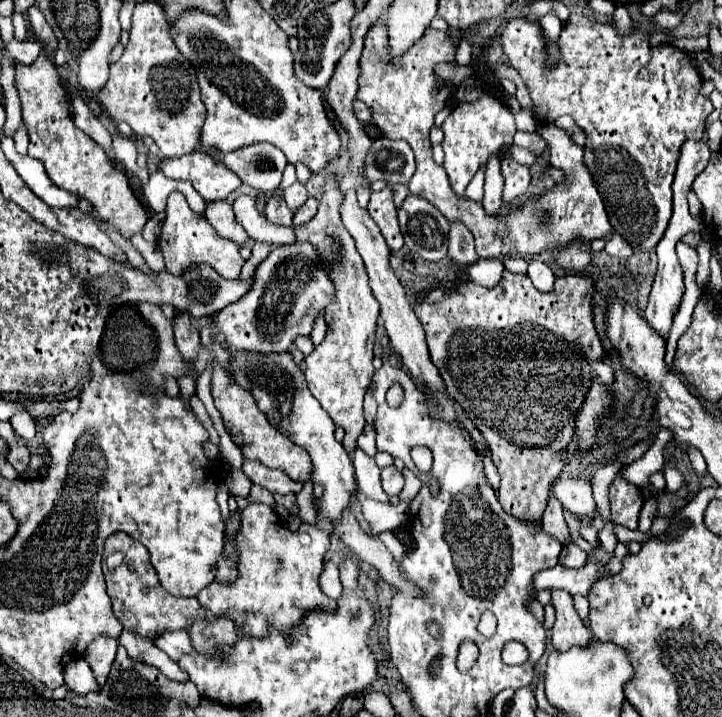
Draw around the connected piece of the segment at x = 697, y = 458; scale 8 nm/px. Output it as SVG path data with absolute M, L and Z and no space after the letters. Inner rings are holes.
M688 448L688 450L686 450L686 454L688 454L688 458L690 458L690 462L692 462L694 470L698 472L698 476L704 476L704 472L706 472L706 462L704 462L702 454L698 454L694 448Z

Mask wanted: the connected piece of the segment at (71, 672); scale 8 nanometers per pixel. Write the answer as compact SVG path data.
M78 658L78 660L72 660L66 670L64 670L64 680L66 680L66 686L78 694L78 696L84 696L88 692L100 692L100 686L96 684L96 678L90 670L90 666Z

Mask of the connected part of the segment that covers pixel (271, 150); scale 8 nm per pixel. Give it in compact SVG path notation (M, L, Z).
M250 144L248 148L238 148L236 152L228 152L222 156L222 162L232 170L236 172L236 176L246 182L248 186L254 186L258 190L264 190L264 192L272 192L274 188L280 186L280 180L282 180L282 172L286 168L286 156L276 150L274 146L270 144Z

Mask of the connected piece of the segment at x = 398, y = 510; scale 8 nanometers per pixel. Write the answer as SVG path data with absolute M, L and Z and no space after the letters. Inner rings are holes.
M362 500L362 512L366 522L372 528L372 534L380 534L382 530L394 530L398 528L408 514L408 504L384 504L376 500Z

